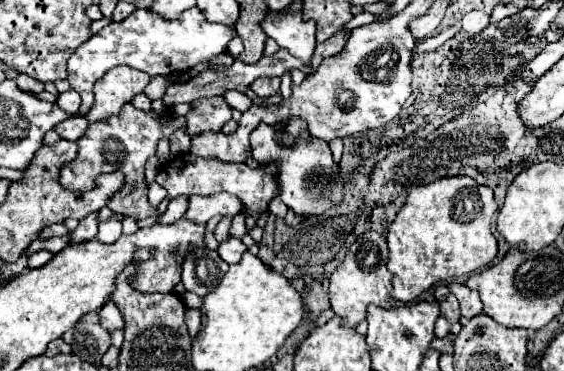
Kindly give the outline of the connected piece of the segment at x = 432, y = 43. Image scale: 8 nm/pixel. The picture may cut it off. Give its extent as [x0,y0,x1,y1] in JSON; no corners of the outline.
[413,21,462,55]

